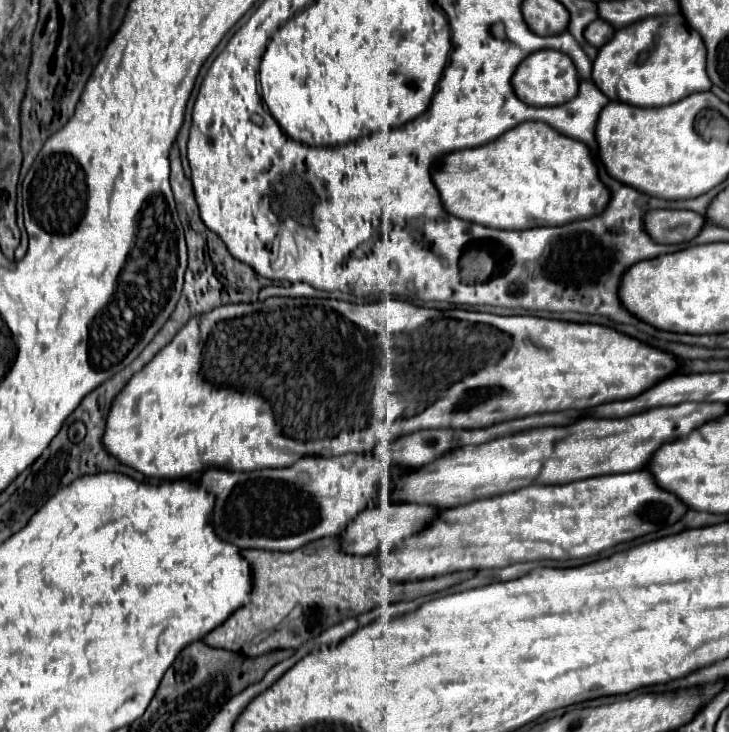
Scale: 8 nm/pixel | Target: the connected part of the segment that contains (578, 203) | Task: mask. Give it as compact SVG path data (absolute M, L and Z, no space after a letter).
M523 122L507 130L501 138L477 148L455 150L441 156L431 166L431 180L439 190L443 208L475 224L505 230L525 230L535 226L563 226L577 218L589 218L605 210L609 202L609 190L597 176L595 160L583 142L575 142L543 122Z

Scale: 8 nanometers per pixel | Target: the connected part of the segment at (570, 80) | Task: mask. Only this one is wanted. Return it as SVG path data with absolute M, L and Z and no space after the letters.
M537 50L517 66L511 84L515 96L529 106L557 106L575 98L579 90L579 76L573 60L567 54L557 50Z

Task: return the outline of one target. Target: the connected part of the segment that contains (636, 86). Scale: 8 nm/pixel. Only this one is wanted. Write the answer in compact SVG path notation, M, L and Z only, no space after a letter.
M683 16L661 18L659 34L647 50L633 50L633 24L617 30L599 50L591 78L609 100L621 100L633 106L665 106L689 96L691 92L711 88L711 80L705 72L703 40Z

